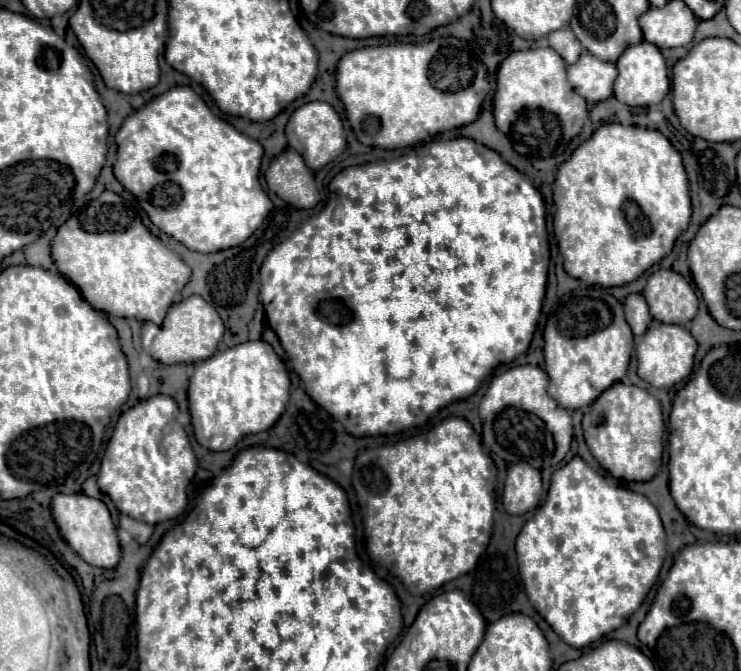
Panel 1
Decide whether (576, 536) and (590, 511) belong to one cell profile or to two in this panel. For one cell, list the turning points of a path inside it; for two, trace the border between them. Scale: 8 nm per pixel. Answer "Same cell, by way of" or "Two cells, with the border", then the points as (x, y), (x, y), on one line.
Same cell, by way of (580, 522)

